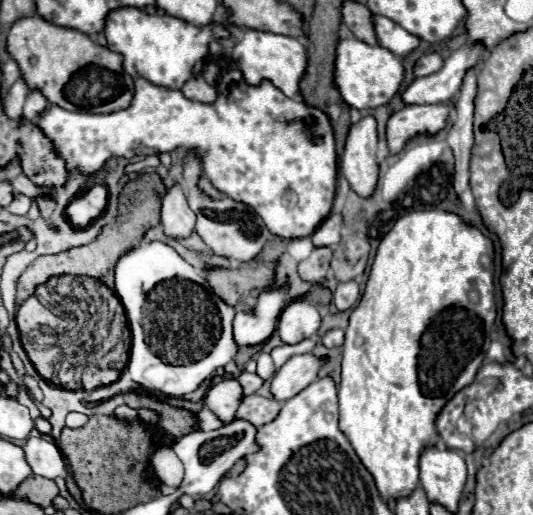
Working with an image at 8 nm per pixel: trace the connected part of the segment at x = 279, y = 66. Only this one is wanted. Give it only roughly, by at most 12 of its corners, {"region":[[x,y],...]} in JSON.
{"region":[[246,30],[232,58],[248,84],[268,78],[300,96],[306,46]]}

